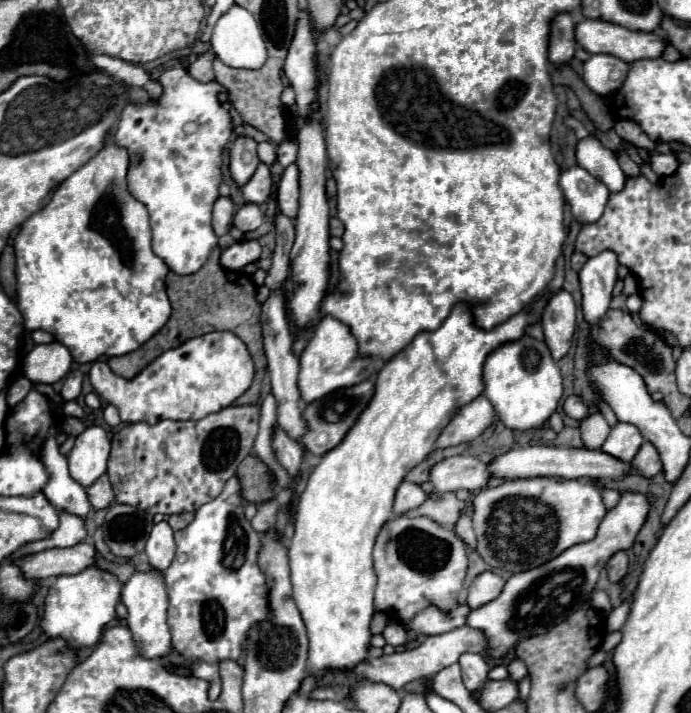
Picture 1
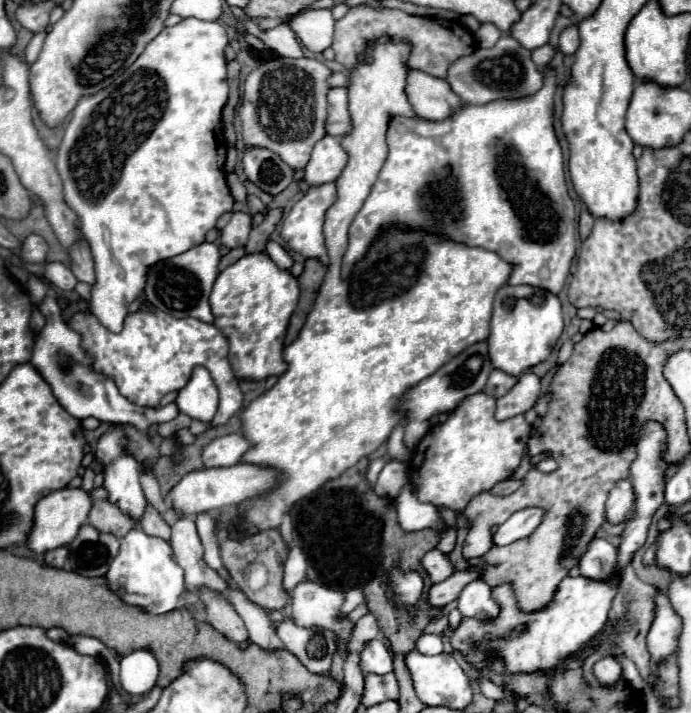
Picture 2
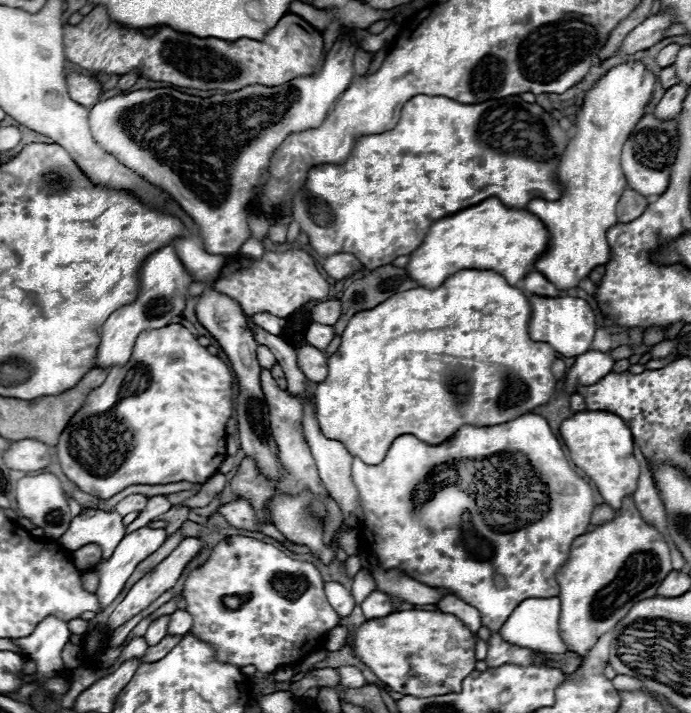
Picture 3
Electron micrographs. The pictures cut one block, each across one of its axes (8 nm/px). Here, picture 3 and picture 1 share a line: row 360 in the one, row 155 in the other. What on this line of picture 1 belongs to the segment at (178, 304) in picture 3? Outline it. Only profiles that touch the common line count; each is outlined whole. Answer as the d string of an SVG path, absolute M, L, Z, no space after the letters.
M106 144L90 162L86 162L82 168L78 168L70 178L66 178L58 190L54 192L52 200L48 202L48 206L44 206L40 212L36 212L34 216L30 216L24 226L20 228L18 236L14 238L14 250L16 250L16 278L18 278L18 286L16 286L16 304L18 310L24 316L24 328L28 332L32 330L46 330L50 332L58 342L62 342L64 346L70 348L70 354L74 358L74 362L84 364L84 362L94 362L100 356L122 356L128 352L138 350L146 340L150 340L170 318L170 302L166 296L166 286L164 286L164 278L168 274L168 266L164 264L162 258L158 258L152 252L152 244L150 244L150 224L148 224L148 212L146 208L142 208L142 204L138 204L138 200L134 200L134 196L130 196L128 186L126 186L126 168L128 168L128 156L124 148L118 148L116 144Z

